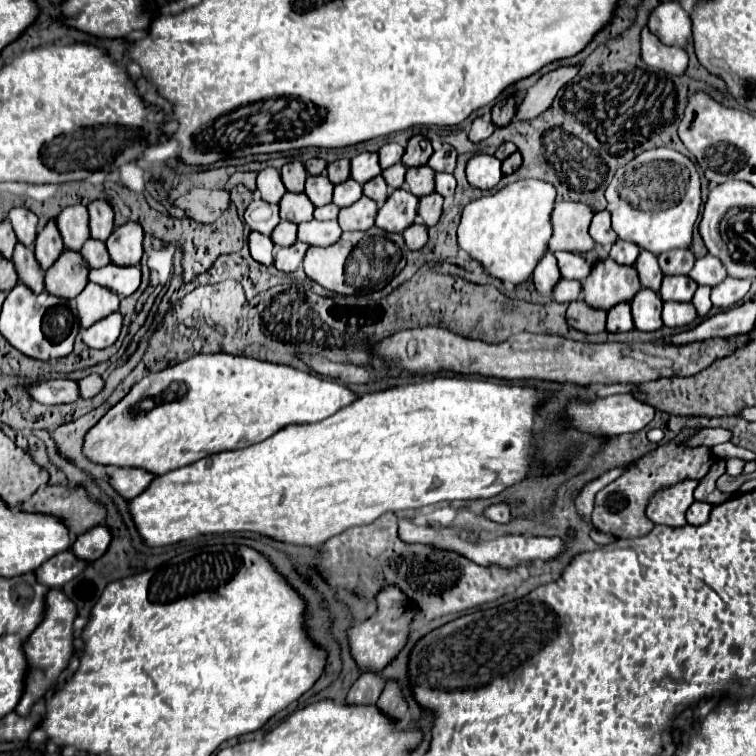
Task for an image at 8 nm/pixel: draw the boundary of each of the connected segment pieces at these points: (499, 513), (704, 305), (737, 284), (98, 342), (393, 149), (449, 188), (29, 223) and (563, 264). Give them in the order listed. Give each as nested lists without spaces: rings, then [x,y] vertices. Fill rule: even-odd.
[[[504,503],[488,507],[484,515],[486,515],[488,519],[492,519],[494,523],[510,523],[510,521],[512,521],[512,517],[510,517],[510,511],[508,511],[508,505],[504,505]]]
[[[704,285],[698,287],[692,303],[694,303],[694,307],[696,307],[696,311],[698,311],[700,317],[708,315],[708,311],[710,311],[710,307],[712,307],[712,303],[710,303],[710,287],[704,287]]]
[[[726,277],[726,281],[722,281],[720,285],[712,287],[712,303],[714,303],[714,307],[730,309],[738,301],[744,299],[744,295],[748,293],[748,289],[750,289],[750,281],[748,279]]]
[[[110,313],[102,321],[94,323],[92,327],[82,331],[82,341],[92,349],[106,349],[116,343],[122,333],[122,313]]]
[[[386,143],[384,147],[380,147],[378,155],[380,155],[380,165],[382,165],[382,169],[400,163],[400,161],[402,161],[402,153],[404,153],[404,147],[400,147],[398,143]]]
[[[436,173],[436,191],[442,197],[446,197],[446,199],[454,197],[454,189],[456,189],[454,175],[450,175],[450,173]]]
[[[18,207],[18,209],[12,209],[12,211],[10,211],[8,219],[10,219],[10,223],[12,223],[14,231],[16,231],[18,241],[32,247],[34,241],[36,241],[38,217],[36,217],[32,211],[28,211],[28,209],[24,209],[24,207]]]
[[[556,251],[554,255],[558,259],[558,267],[560,267],[560,273],[562,273],[564,279],[584,281],[590,275],[590,271],[592,271],[592,265],[584,257],[580,257],[578,253]]]

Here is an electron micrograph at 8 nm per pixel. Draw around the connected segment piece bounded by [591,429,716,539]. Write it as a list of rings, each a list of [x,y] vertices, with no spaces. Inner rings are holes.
[[[692,429],[682,431],[674,441],[670,441],[668,445],[662,445],[656,451],[644,455],[640,461],[636,461],[632,465],[630,471],[626,471],[614,483],[610,483],[602,491],[598,491],[591,515],[591,522],[594,523],[594,527],[598,531],[612,533],[618,539],[648,535],[656,525],[646,515],[646,507],[648,507],[650,499],[658,491],[668,489],[668,487],[672,487],[672,485],[676,485],[676,483],[680,483],[684,479],[694,479],[694,481],[702,479],[706,475],[706,471],[710,469],[710,465],[716,461],[716,455],[712,453],[712,449],[706,449],[706,447],[688,449],[688,447],[680,445],[680,441],[686,439],[692,433],[694,433]],[[676,467],[692,467],[692,469],[676,469]]]

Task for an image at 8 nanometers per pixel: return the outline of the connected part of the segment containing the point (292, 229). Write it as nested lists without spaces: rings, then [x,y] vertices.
[[[280,221],[270,237],[278,247],[294,245],[296,243],[296,225],[290,223],[290,221]]]

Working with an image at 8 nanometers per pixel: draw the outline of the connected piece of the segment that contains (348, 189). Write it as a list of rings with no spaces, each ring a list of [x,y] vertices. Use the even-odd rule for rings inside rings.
[[[348,179],[348,181],[344,181],[344,183],[340,183],[340,185],[334,187],[334,199],[332,199],[332,203],[336,203],[338,207],[348,207],[348,205],[356,203],[362,195],[364,195],[362,193],[362,185],[356,183],[354,179]]]

